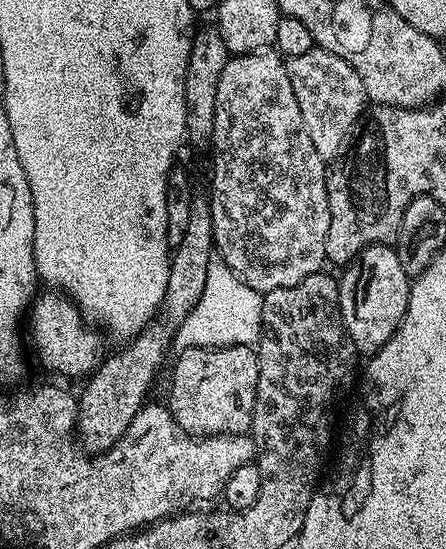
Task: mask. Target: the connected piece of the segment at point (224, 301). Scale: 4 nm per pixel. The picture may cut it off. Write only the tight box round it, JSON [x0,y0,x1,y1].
[175,259,263,348]

